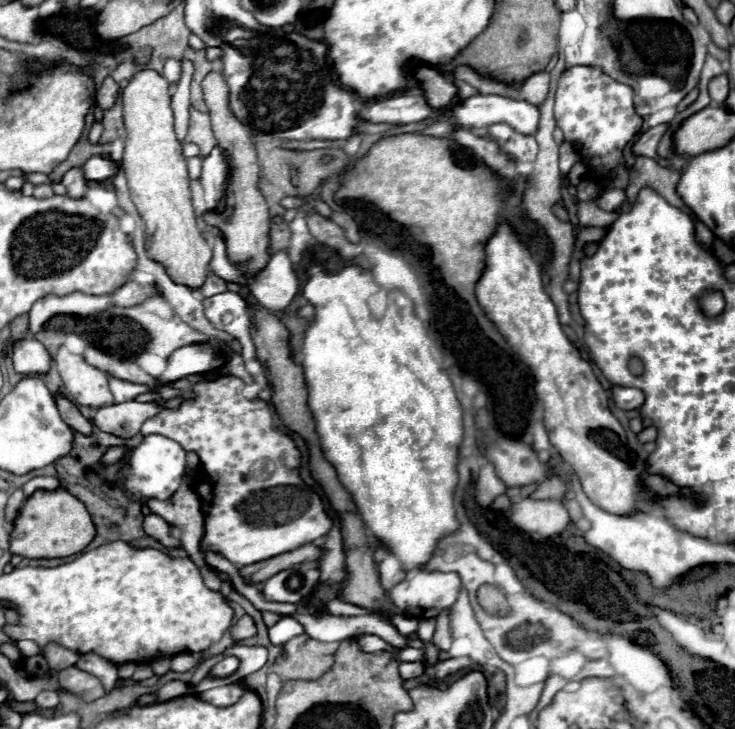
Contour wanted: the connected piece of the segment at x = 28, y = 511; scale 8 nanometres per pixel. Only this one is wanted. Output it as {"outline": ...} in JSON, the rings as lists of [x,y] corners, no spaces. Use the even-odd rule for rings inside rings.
{"outline":[[[66,488],[52,492],[34,492],[26,498],[12,522],[10,552],[24,558],[66,558],[82,552],[94,538],[96,530],[86,506]]]}

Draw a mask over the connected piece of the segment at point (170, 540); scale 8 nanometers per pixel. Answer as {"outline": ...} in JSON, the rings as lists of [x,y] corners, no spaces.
{"outline":[[[146,514],[142,528],[150,538],[158,540],[162,548],[180,548],[182,546],[182,542],[172,534],[172,526],[158,514]]]}

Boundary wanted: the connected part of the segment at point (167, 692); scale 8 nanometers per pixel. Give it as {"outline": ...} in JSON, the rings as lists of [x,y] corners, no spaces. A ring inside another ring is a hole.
{"outline":[[[170,680],[170,682],[166,682],[164,686],[160,686],[160,688],[154,692],[154,696],[156,696],[156,700],[164,702],[164,700],[172,700],[172,698],[184,696],[184,694],[188,692],[188,688],[190,688],[190,684],[186,684],[186,682],[182,682],[182,680]]]}

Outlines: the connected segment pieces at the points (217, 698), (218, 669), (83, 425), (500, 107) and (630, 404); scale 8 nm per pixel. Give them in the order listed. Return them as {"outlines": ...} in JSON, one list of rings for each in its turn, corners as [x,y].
{"outlines":[[[[226,684],[226,686],[218,686],[218,688],[212,688],[204,694],[200,694],[200,698],[214,704],[214,706],[226,708],[226,706],[236,704],[244,692],[246,692],[246,688],[242,684]]],[[[226,656],[224,660],[220,660],[210,672],[208,672],[208,676],[212,676],[212,678],[226,678],[226,676],[230,676],[230,674],[234,674],[236,670],[238,670],[238,658],[236,656]]],[[[56,396],[56,404],[58,404],[58,410],[60,410],[62,420],[64,420],[72,430],[76,430],[76,432],[80,432],[80,434],[84,434],[84,436],[90,436],[90,434],[92,434],[92,422],[86,420],[72,402],[68,402],[68,400],[62,398],[62,396]]],[[[472,96],[472,98],[466,98],[464,102],[460,102],[458,106],[454,106],[452,110],[454,120],[464,126],[464,128],[474,128],[474,130],[480,130],[480,128],[488,128],[490,124],[496,124],[496,122],[506,122],[510,124],[516,132],[520,134],[534,134],[538,130],[538,120],[540,120],[540,112],[534,104],[526,102],[526,100],[514,100],[514,98],[506,98],[506,96]]],[[[612,386],[610,388],[614,404],[622,410],[636,410],[642,406],[644,402],[644,394],[638,388],[630,388],[630,386]]]]}

